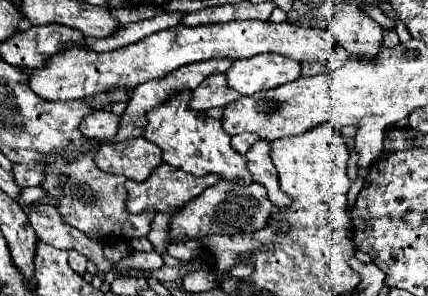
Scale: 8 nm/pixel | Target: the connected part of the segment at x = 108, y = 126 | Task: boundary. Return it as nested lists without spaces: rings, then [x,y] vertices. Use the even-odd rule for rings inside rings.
[[[102,110],[102,112],[94,112],[94,114],[88,114],[78,130],[86,136],[86,138],[112,138],[114,132],[118,132],[118,118],[116,114],[108,112],[108,110]]]

